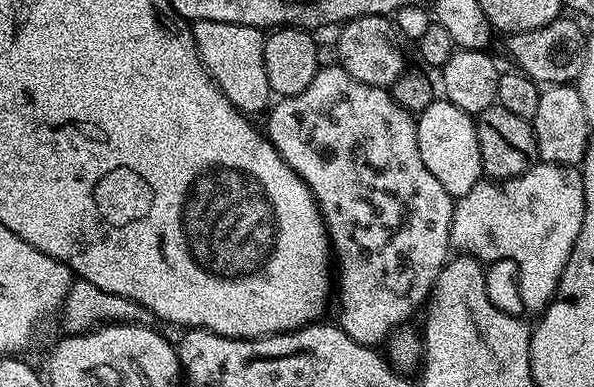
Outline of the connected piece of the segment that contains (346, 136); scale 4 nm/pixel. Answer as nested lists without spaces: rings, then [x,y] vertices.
[[[337,64],[323,65],[319,68],[316,76],[312,76],[312,84],[308,84],[308,88],[304,88],[304,92],[279,97],[269,107],[269,114],[270,119],[267,120],[266,126],[264,125],[266,137],[277,148],[284,161],[308,184],[308,188],[314,193],[314,199],[318,202],[318,211],[322,213],[322,221],[326,223],[332,254],[336,259],[336,274],[337,277],[338,274],[342,277],[342,291],[338,294],[338,302],[342,307],[338,310],[336,324],[345,334],[352,336],[352,340],[365,346],[381,347],[381,342],[383,345],[395,330],[405,327],[409,323],[406,321],[417,310],[419,313],[423,309],[424,303],[430,297],[430,289],[434,287],[436,276],[446,265],[448,253],[452,248],[450,245],[450,224],[454,215],[455,199],[451,198],[448,192],[444,192],[440,180],[436,180],[436,176],[432,176],[432,172],[428,172],[428,168],[424,168],[424,160],[420,160],[420,144],[416,144],[418,123],[415,115],[400,108],[400,104],[396,104],[396,100],[390,95],[389,89],[364,84],[360,80],[348,76],[348,72]]]

